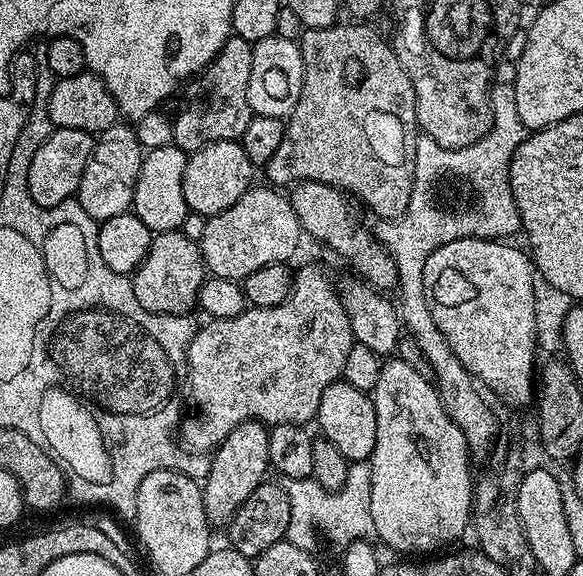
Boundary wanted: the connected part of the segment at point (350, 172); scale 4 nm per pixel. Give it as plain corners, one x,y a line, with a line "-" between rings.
338,21
331,27
310,27
302,30
299,46
301,48
301,56
305,62
303,89
299,89
299,101
295,101
295,109
285,119
283,141
279,141
279,149
275,149
271,161
265,164
263,171
264,174
269,174
270,180
268,179
268,182
278,188
285,189
292,184
302,183
303,181
315,181
323,185
331,185
339,188
344,193
348,193
358,204
361,202
363,206
370,207
377,219
394,219
402,215
407,209
407,205
411,201
411,189
413,188
413,178
415,177
415,161
417,160
415,149
419,138
417,114
415,113
415,89
411,85
411,77
407,77
403,65
399,65
399,57
386,40
385,43
381,40
380,33
372,31
369,27
364,27
361,24
364,22
349,22
353,23

